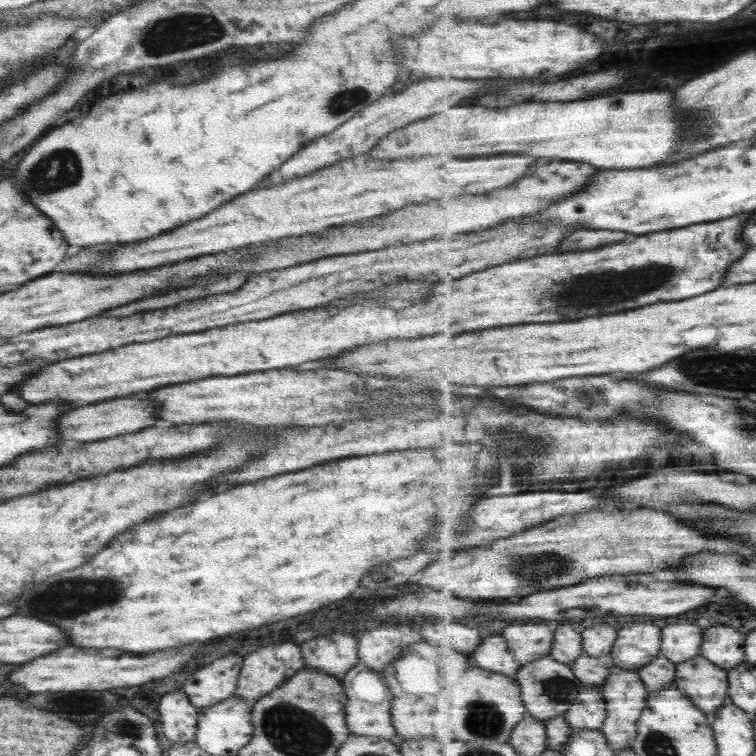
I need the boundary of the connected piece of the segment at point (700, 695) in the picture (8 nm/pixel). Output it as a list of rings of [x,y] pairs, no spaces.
[[[702,650],[696,658],[678,664],[676,685],[711,718],[730,698],[729,670],[708,660]]]

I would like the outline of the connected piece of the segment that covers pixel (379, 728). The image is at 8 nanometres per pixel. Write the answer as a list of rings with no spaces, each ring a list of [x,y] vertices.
[[[357,663],[340,680],[344,687],[346,703],[343,704],[343,714],[348,730],[360,737],[376,737],[391,741],[395,735],[395,728],[391,721],[390,691],[384,692],[384,704],[370,704],[358,698],[352,690],[352,684],[360,672],[370,672],[372,682],[376,684],[381,678],[379,671],[372,672],[366,665]]]

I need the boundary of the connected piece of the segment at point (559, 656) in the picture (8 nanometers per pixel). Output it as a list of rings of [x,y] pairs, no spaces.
[[[560,625],[556,630],[555,643],[551,655],[564,664],[575,664],[585,653],[584,635],[576,625]]]

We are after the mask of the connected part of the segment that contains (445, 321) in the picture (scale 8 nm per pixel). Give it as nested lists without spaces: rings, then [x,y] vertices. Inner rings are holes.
[[[755,211],[742,213],[718,221],[639,235],[596,249],[556,252],[510,262],[454,282],[439,281],[430,290],[432,296],[408,308],[394,310],[382,301],[364,301],[358,306],[326,305],[322,309],[302,309],[266,320],[160,338],[160,342],[120,346],[102,354],[88,354],[84,358],[44,366],[12,392],[22,396],[28,404],[40,404],[60,396],[60,400],[72,406],[86,406],[106,398],[148,392],[152,386],[192,382],[206,376],[283,369],[309,360],[338,356],[360,344],[382,340],[464,334],[476,332],[478,328],[486,330],[532,322],[568,322],[592,318],[594,314],[604,316],[610,314],[610,290],[612,314],[664,300],[694,298],[726,284],[732,264],[740,262],[752,248],[745,244],[743,230],[754,215]]]

